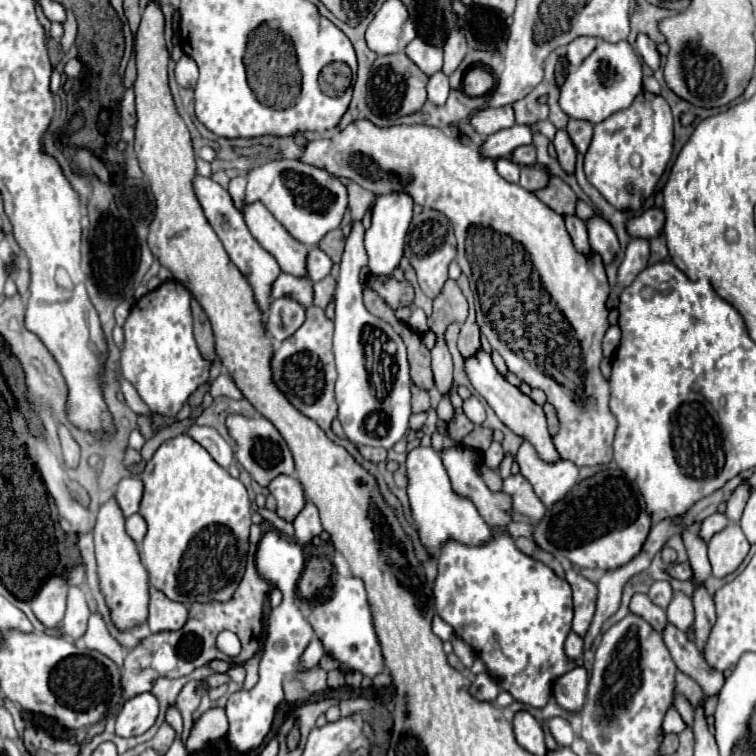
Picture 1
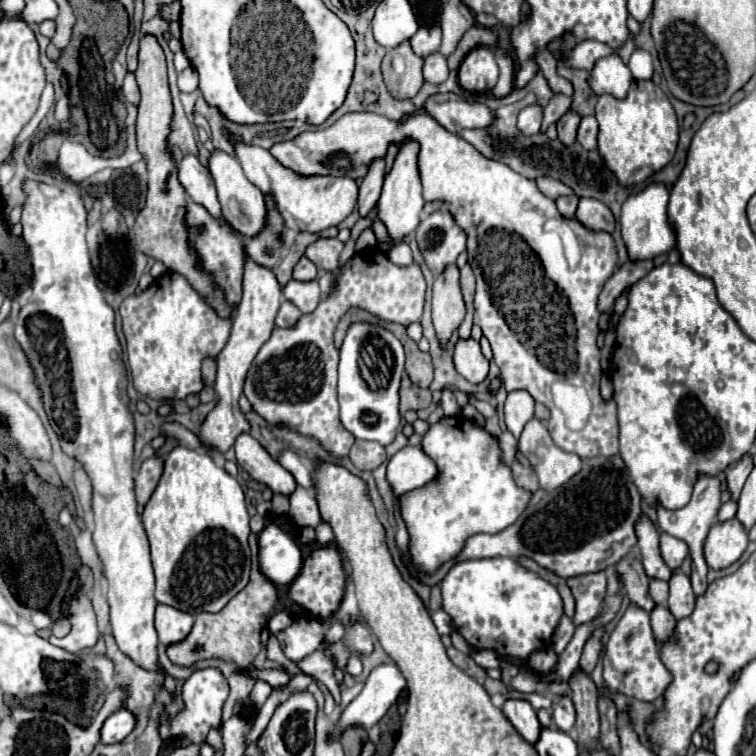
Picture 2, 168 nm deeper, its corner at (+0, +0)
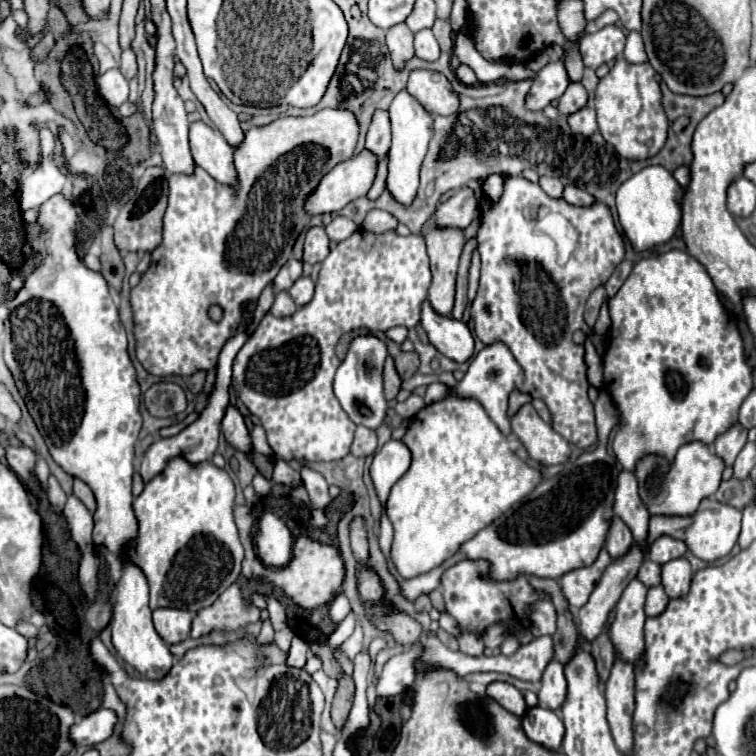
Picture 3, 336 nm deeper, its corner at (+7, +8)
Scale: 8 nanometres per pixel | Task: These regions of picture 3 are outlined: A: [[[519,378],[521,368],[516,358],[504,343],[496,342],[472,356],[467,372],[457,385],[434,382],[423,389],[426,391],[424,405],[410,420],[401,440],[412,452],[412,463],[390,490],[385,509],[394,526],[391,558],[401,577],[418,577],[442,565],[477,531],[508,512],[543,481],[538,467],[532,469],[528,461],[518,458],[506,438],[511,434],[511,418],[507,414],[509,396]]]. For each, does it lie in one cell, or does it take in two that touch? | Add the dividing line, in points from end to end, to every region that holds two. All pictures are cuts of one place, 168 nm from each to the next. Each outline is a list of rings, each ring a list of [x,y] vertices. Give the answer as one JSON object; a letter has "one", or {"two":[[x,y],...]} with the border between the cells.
{"A":{"two":[[424,404],[440,400],[449,395],[474,398],[505,437]]}}

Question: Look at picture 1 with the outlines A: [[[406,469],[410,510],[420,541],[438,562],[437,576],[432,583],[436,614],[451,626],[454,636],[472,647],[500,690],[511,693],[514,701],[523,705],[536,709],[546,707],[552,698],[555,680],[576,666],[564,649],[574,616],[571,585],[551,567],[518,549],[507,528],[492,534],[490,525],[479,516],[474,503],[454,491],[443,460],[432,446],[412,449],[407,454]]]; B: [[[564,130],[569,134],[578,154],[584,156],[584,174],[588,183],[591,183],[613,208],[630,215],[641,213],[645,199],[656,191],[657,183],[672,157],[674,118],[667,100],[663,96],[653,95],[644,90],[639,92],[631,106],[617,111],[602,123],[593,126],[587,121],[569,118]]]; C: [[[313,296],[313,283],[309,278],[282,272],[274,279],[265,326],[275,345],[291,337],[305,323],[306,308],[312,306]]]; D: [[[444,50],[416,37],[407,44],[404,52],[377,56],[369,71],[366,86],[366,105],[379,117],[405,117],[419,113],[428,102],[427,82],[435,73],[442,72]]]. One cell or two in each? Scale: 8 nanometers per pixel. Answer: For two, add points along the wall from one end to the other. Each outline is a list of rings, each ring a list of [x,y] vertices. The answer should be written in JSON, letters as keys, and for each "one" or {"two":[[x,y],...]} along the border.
{"A":{"two":[[492,534],[487,542],[478,545],[468,545],[449,537],[436,551],[435,556]]},"B":{"two":[[594,126],[590,141],[584,156]]},"C":{"two":[[270,301],[280,296],[286,296],[296,300],[305,308]]},"D":{"two":[[404,52],[415,65],[428,77]]}}

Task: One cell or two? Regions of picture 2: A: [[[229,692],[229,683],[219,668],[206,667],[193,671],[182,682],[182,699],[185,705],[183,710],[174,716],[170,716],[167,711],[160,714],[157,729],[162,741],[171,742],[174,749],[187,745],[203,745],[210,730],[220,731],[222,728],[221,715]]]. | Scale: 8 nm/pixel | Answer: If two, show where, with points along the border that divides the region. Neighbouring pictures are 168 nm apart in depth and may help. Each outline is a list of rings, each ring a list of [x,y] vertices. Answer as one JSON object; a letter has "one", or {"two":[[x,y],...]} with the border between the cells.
{"A":"one"}

